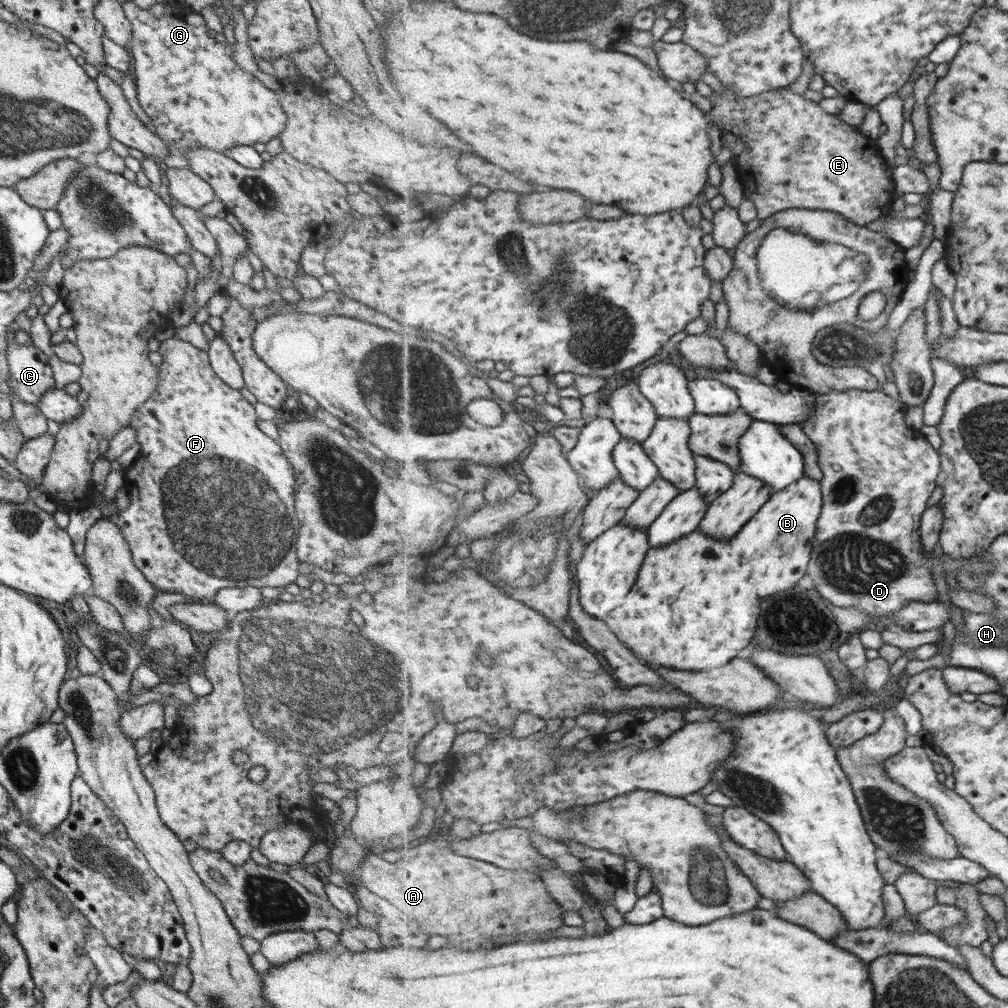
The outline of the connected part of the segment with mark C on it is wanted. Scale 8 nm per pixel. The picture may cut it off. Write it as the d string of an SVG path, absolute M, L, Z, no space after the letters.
M7 340L6 359L6 383L21 402L37 406L40 396L46 390L57 389L48 359L33 344L19 345Z

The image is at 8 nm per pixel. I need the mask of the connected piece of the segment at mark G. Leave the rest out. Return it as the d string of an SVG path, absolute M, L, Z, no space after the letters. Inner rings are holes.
M125 1L122 4L124 17L131 25L132 35L130 38L129 49L127 50L133 56L133 80L136 92L136 98L143 112L151 119L154 133L161 141L171 145L174 151L185 151L185 149L195 149L195 147L205 150L213 150L223 153L228 149L237 147L237 145L253 147L256 142L266 143L272 138L276 138L286 123L286 114L282 109L278 96L269 88L266 88L258 79L255 79L251 73L245 73L240 67L235 65L231 59L231 47L227 44L217 43L215 39L209 37L206 32L204 21L200 14L187 12L187 10L178 10L164 3L154 2L149 8L139 8L133 1Z

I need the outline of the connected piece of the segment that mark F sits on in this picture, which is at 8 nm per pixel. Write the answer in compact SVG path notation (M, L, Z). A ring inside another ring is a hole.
M175 336L160 342L157 351L162 361L156 366L158 370L158 383L152 396L141 404L133 413L127 427L133 427L136 432L136 442L139 444L139 455L131 465L124 469L123 487L130 497L129 506L117 512L115 524L121 531L133 564L145 576L156 590L178 592L185 598L198 601L211 598L221 588L235 586L254 586L261 588L285 587L297 578L299 573L299 560L296 557L296 534L298 533L298 520L294 513L294 472L285 455L276 441L267 437L257 427L253 406L244 400L238 390L228 387L214 372L208 363L206 351L199 350L191 343L185 342Z

